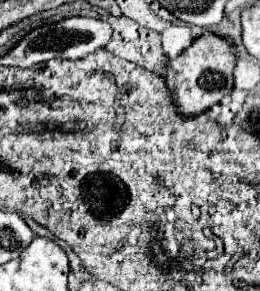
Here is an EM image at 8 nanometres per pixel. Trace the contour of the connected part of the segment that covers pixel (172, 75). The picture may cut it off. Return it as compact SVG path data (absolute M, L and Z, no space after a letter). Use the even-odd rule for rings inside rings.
M204 33L200 35L188 49L184 49L176 59L168 63L168 75L166 85L168 89L176 89L174 103L182 115L198 115L212 105L220 103L226 95L230 95L232 83L234 83L234 67L236 67L236 55L232 51L232 45L214 35Z

